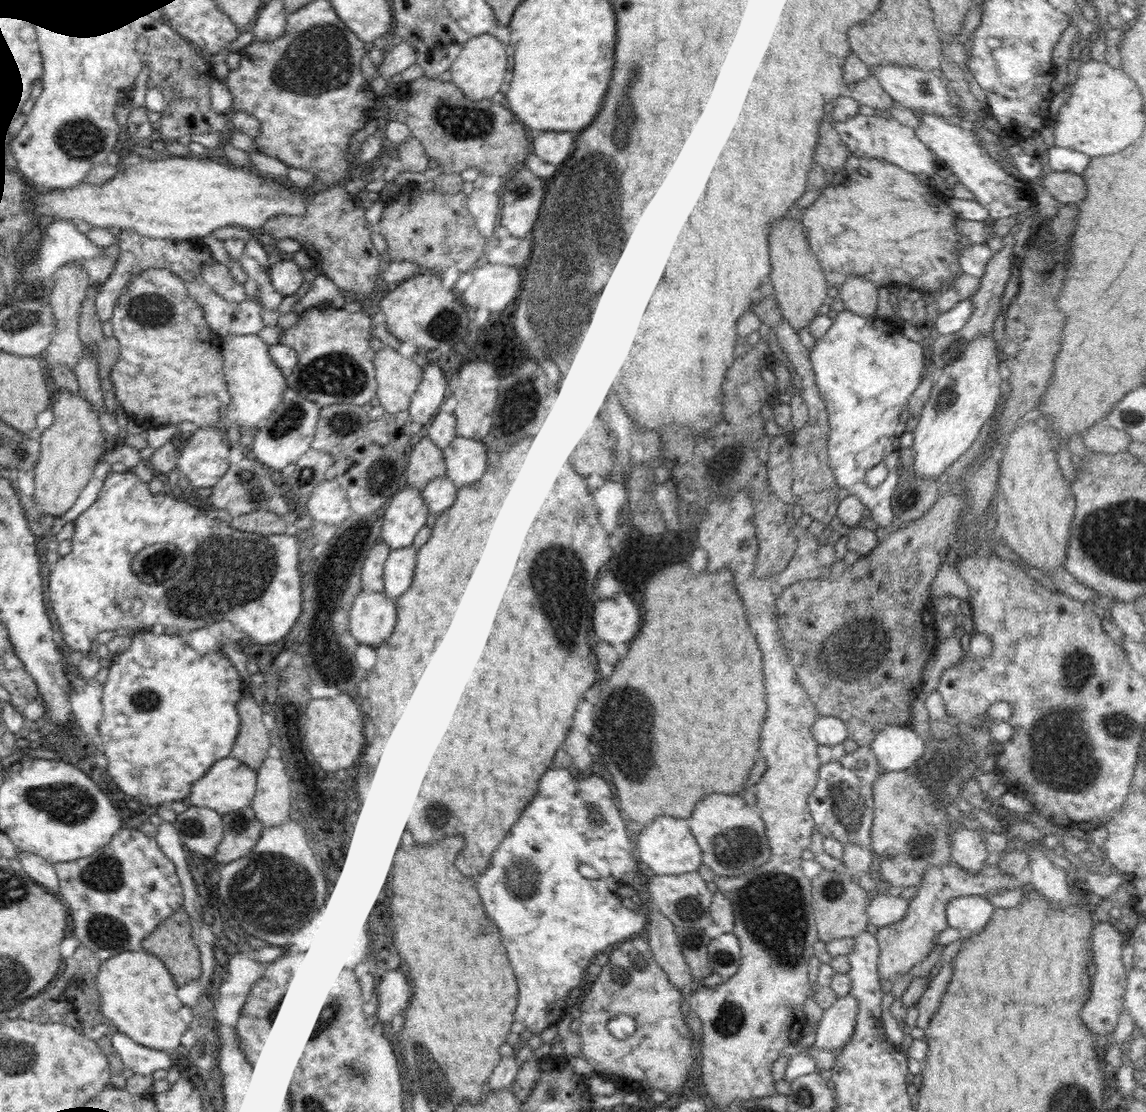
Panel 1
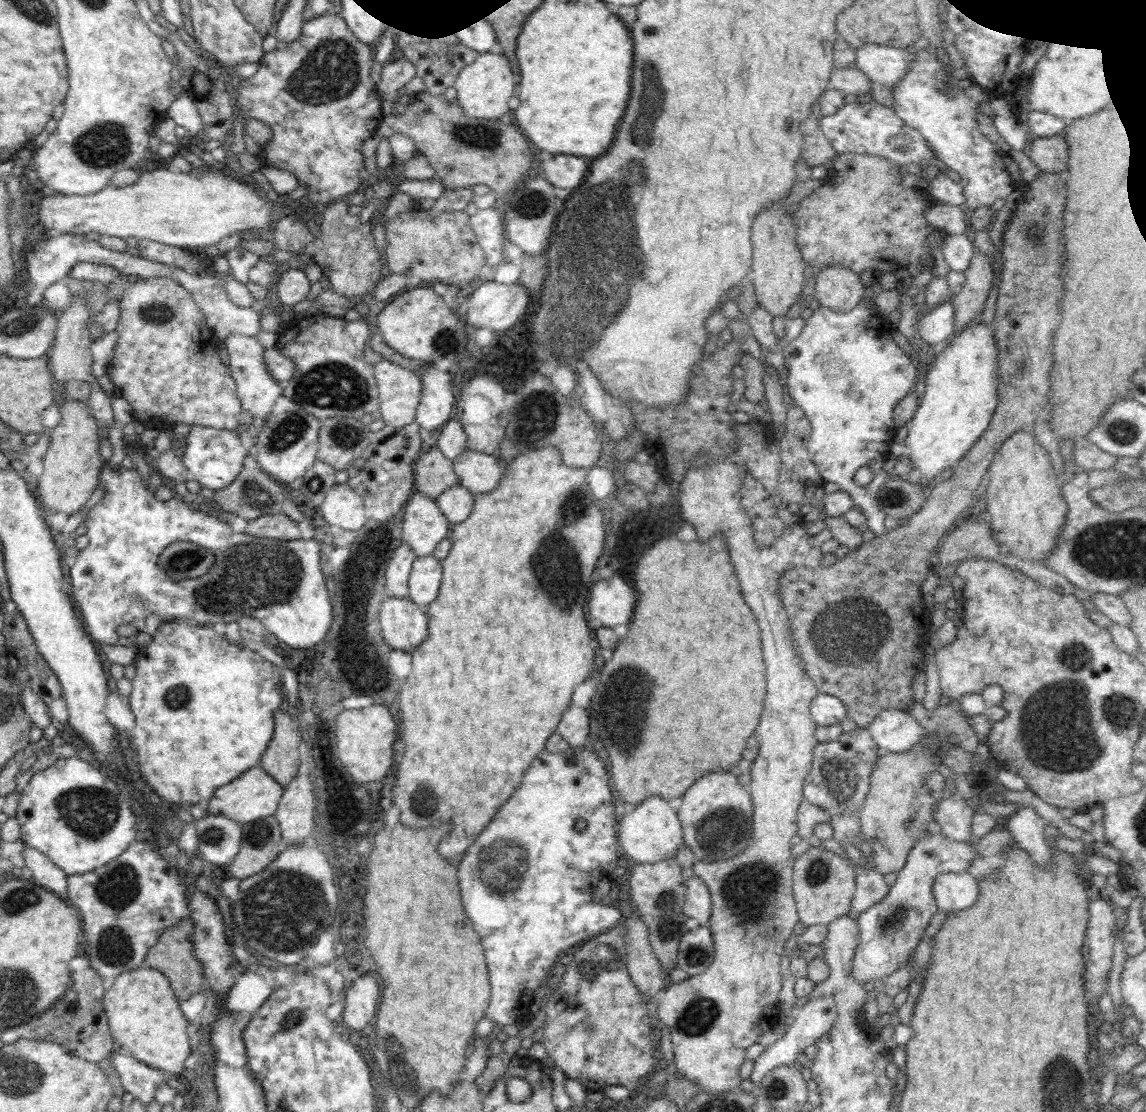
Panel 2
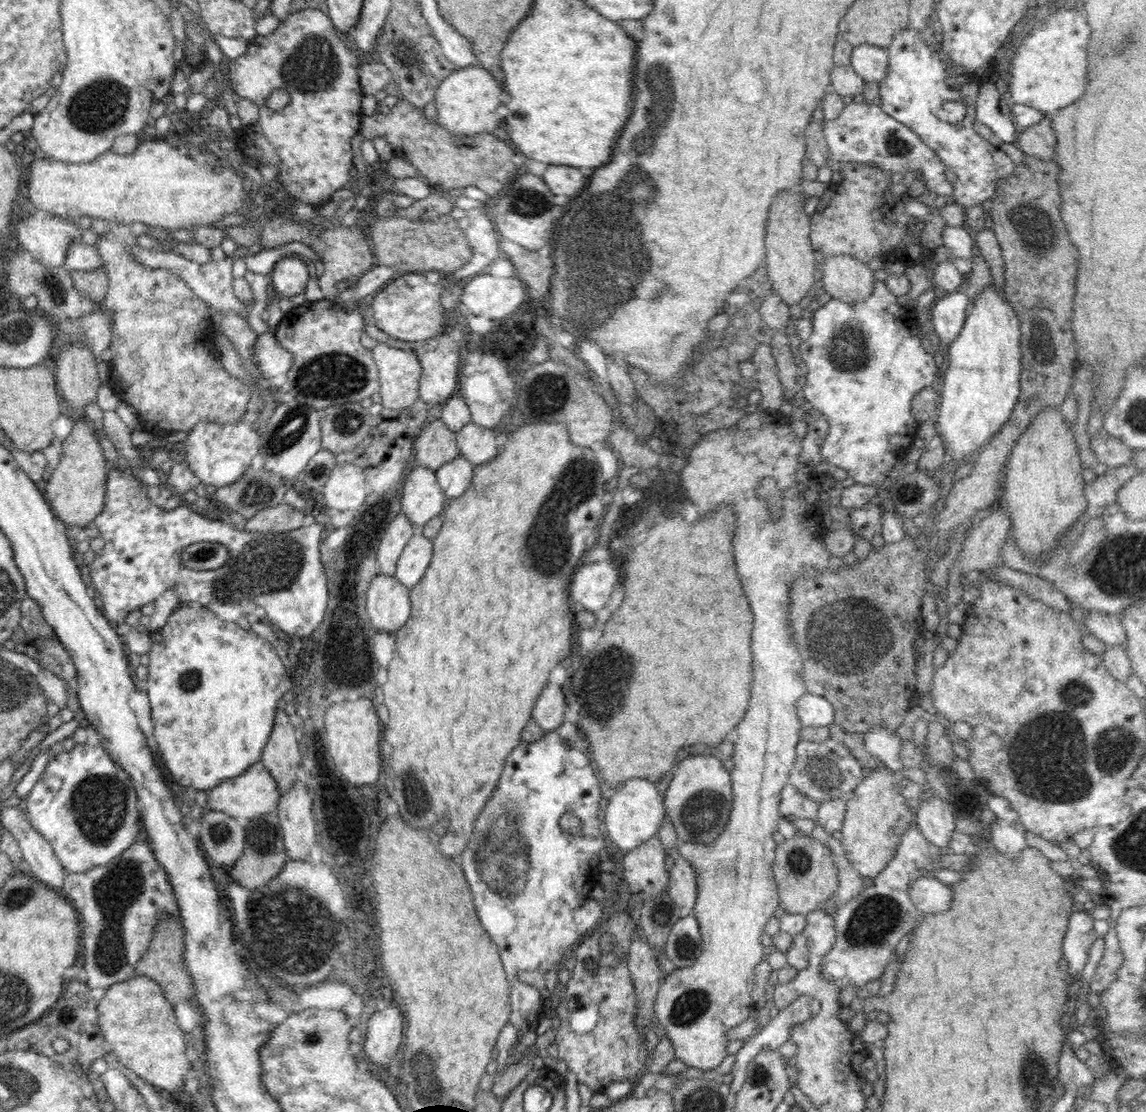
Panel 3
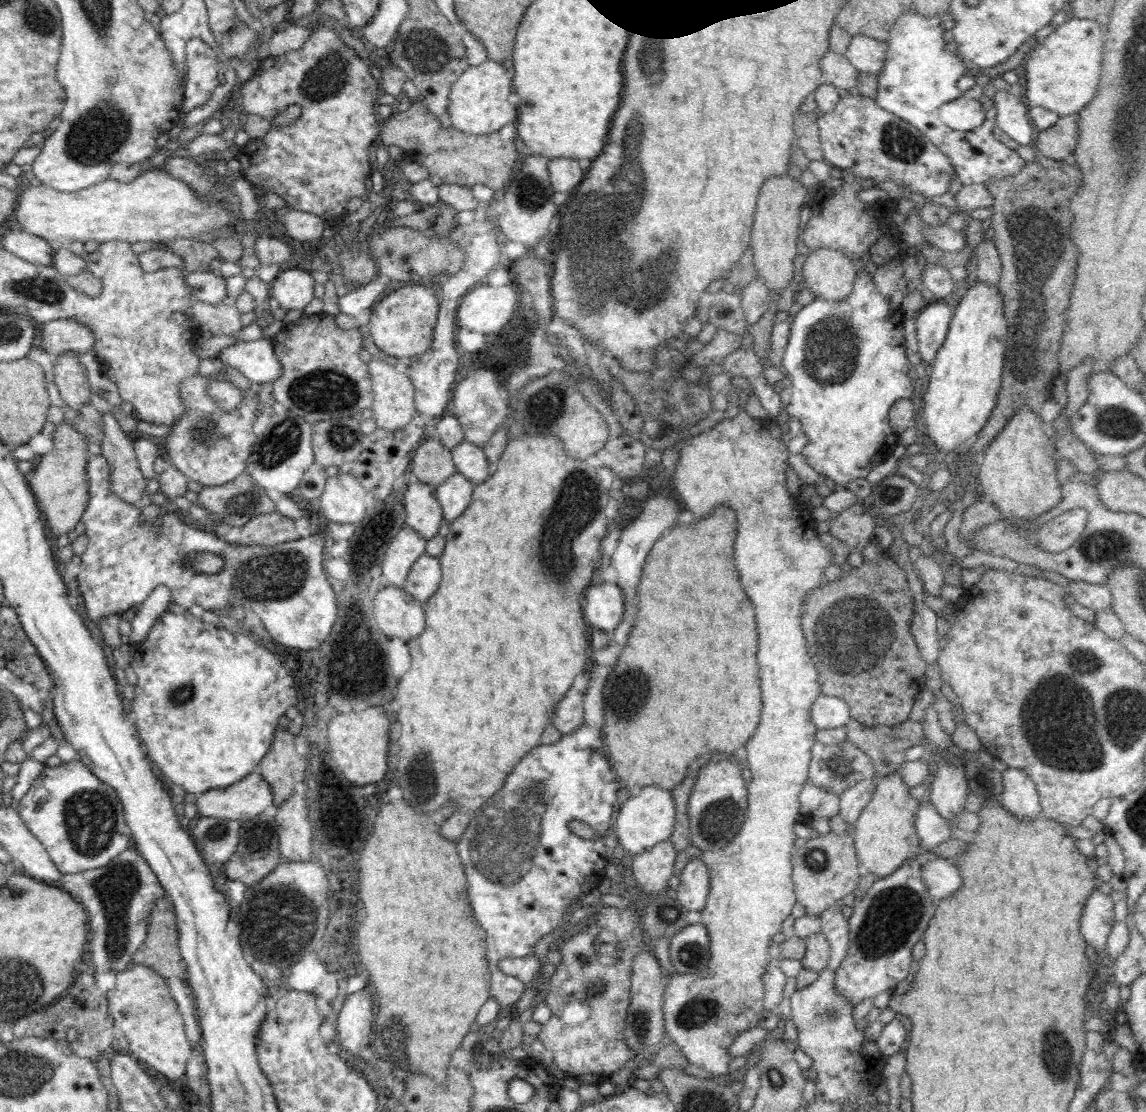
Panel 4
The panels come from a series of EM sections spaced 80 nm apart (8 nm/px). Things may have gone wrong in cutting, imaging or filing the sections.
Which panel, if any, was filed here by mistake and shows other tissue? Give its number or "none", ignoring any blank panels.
none

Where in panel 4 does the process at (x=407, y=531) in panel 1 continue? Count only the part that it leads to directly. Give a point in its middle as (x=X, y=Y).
(x=423, y=512)

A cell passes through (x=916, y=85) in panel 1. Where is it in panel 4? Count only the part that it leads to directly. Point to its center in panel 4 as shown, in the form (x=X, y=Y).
(x=867, y=54)

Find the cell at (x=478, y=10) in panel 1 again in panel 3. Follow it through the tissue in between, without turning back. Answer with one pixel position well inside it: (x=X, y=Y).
(x=455, y=47)

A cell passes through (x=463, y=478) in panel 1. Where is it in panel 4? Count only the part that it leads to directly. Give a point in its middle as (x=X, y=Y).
(x=469, y=459)

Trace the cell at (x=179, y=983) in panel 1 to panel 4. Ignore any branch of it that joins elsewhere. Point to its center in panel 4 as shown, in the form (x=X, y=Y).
(x=161, y=952)

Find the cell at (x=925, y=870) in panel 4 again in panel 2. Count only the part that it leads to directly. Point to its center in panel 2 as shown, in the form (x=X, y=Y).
(x=955, y=892)

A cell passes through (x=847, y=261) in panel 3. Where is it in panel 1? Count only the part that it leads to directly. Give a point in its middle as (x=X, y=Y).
(x=860, y=296)

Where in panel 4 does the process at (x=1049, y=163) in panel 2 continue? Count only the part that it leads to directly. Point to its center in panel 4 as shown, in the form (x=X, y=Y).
(x=1058, y=142)

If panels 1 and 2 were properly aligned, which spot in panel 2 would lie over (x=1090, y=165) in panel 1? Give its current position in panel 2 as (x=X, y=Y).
(x=1070, y=133)

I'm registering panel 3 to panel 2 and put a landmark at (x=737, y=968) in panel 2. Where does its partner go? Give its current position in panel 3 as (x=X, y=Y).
(x=724, y=959)

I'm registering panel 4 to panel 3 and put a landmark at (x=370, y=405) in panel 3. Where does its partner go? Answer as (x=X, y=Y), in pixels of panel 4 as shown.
(x=366, y=423)

